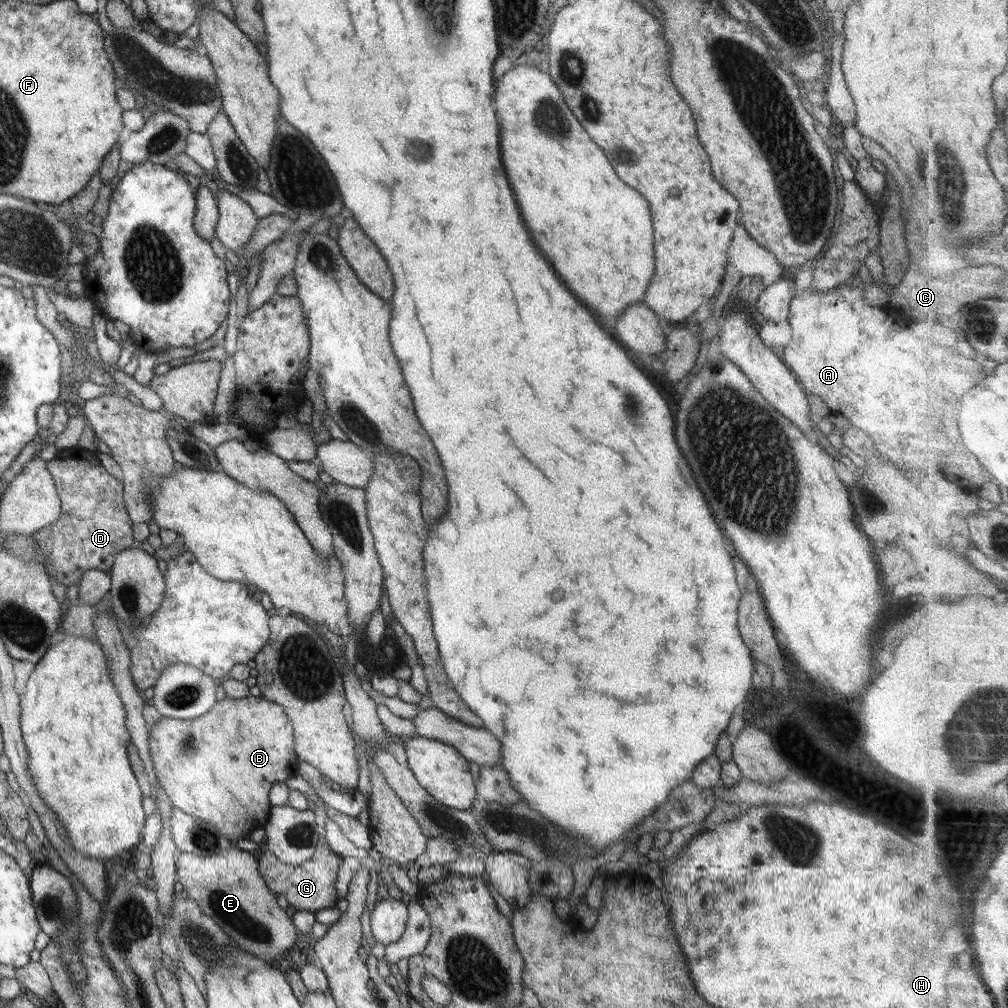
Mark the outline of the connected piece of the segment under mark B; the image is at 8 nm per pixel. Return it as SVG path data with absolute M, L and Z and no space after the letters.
M252 695L246 696L245 698L225 697L217 701L205 714L191 720L160 717L159 720L149 726L148 729L148 747L150 759L153 763L154 774L156 779L160 782L162 789L165 791L167 798L171 801L172 806L185 814L213 825L223 836L235 841L248 838L252 830L264 825L268 817L268 810L271 807L268 801L268 792L271 785L285 782L288 778L297 775L298 759L294 751L293 739L293 729L291 728L291 724L289 724L289 720L285 718L283 709L278 704L265 700L262 696L253 697Z

